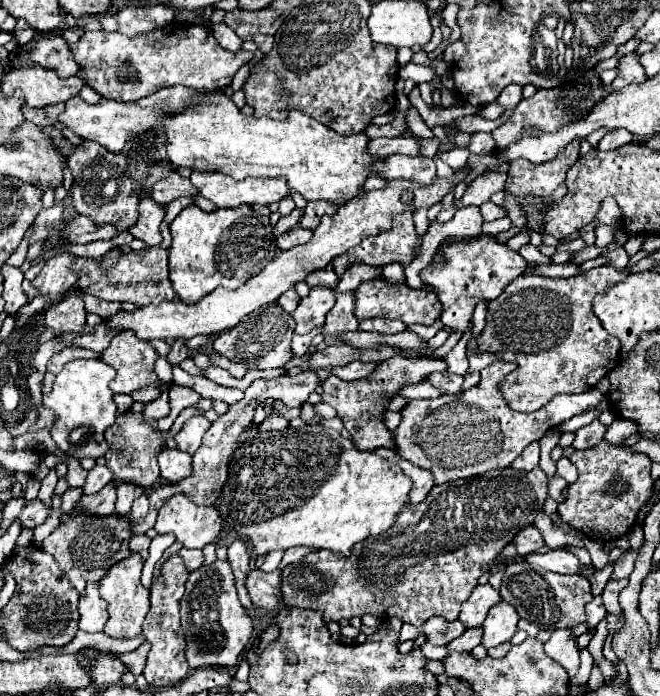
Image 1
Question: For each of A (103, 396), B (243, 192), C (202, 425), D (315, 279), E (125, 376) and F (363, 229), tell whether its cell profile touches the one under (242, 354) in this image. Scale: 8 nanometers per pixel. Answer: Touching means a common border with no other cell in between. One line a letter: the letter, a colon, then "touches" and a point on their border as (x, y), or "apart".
A: apart
B: apart
C: apart
D: apart
E: apart
F: touches (237, 323)

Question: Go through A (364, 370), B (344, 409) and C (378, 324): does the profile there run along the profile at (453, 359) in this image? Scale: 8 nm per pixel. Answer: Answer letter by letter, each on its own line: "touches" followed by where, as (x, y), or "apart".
A: apart
B: touches (446, 362)
C: apart

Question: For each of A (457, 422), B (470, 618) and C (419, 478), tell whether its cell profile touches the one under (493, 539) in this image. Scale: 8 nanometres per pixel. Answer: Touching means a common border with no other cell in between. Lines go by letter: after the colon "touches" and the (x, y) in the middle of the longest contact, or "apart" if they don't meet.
A: touches (472, 476)
B: touches (465, 600)
C: touches (424, 499)

